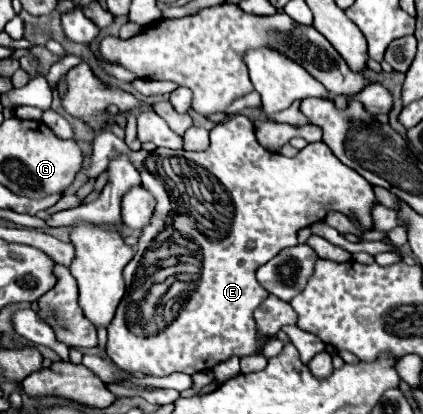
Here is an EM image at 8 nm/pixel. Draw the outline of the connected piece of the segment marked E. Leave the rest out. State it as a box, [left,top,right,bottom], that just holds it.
[86,114,378,374]

